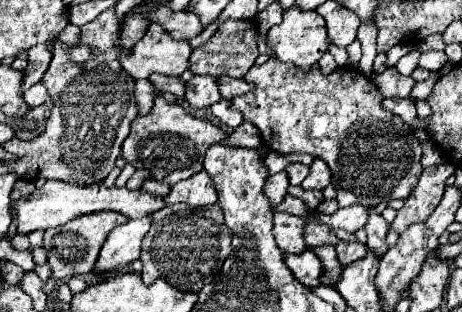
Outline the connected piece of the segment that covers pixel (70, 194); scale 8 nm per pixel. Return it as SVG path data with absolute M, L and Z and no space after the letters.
M47 180L43 188L37 188L31 196L25 196L17 202L17 220L19 220L19 234L29 234L33 230L47 230L59 224L67 224L69 220L93 214L101 210L121 212L127 218L143 218L153 214L165 206L161 196L153 196L145 190L127 190L127 188L107 188L105 184L91 184L91 186L75 186L61 180Z

